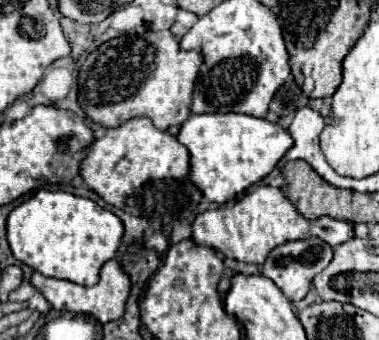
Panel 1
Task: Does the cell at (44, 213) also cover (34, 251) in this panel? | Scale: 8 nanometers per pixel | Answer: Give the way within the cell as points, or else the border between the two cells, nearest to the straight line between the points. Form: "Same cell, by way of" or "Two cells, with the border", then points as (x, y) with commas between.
Same cell, by way of (33, 232)

